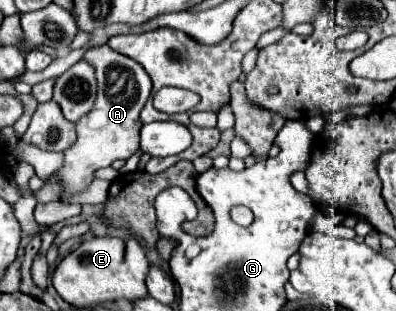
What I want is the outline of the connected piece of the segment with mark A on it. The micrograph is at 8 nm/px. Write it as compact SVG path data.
M101 45L89 49L85 53L85 61L95 67L99 101L95 101L93 109L75 123L77 141L65 151L65 165L59 169L65 185L65 197L89 187L97 169L109 167L115 159L129 159L139 149L139 131L143 127L139 113L151 95L151 83L145 69L129 57L115 53L111 47Z

